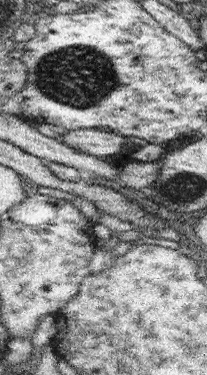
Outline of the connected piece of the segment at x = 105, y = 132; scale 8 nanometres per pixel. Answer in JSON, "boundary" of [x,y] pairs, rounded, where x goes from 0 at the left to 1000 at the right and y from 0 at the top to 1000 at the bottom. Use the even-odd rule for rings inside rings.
{"boundary":[[[435,341],[324,347],[290,373],[329,387],[502,421],[599,397],[609,363],[531,344]]]}

